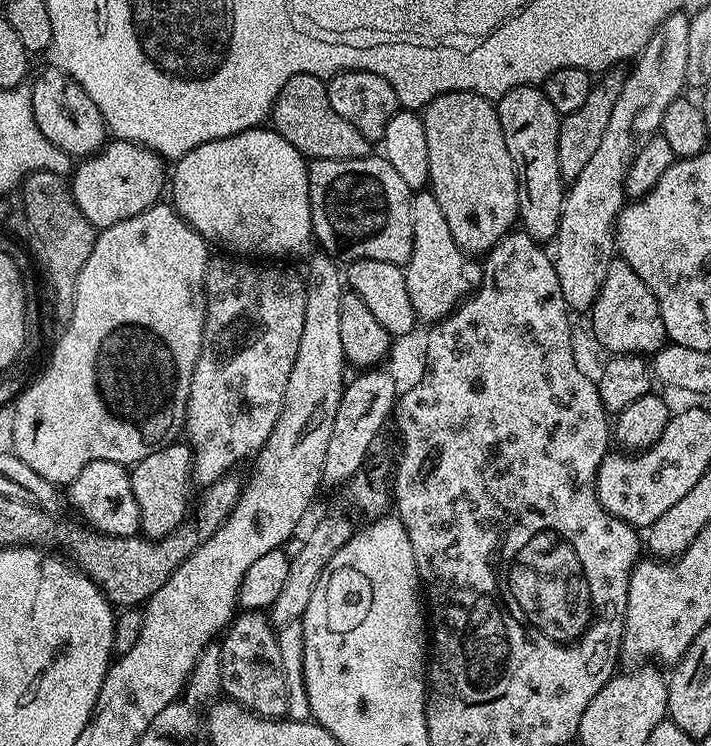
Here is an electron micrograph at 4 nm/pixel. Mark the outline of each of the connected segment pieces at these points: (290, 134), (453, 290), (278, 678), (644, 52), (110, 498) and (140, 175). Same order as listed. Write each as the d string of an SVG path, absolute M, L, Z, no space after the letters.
M300 72L282 86L278 98L272 103L270 124L279 136L290 142L290 146L312 160L357 160L370 152L370 141L362 138L362 134L358 134L358 130L330 106L327 83L309 72Z
M431 190L412 192L410 222L412 249L407 264L403 265L410 302L414 305L417 321L444 320L479 288L484 277L481 261L459 248L453 235L450 234L446 215L438 206L438 198L434 198Z
M244 610L228 625L219 641L222 662L220 686L223 695L271 720L288 715L288 684L277 633L271 619L263 611Z
M683 11L670 14L654 30L650 42L641 50L639 56L635 57L631 65L632 73L623 77L618 102L614 102L614 111L610 113L610 122L606 125L606 134L602 134L602 142L598 151L586 162L582 174L567 185L561 220L558 233L554 239L554 263L562 288L563 298L569 309L573 311L591 309L597 298L598 290L605 280L606 272L612 264L616 252L615 247L615 225L616 218L626 203L624 191L624 173L628 171L629 164L635 158L642 142L657 135L661 131L660 123L663 114L669 104L682 96L686 88L688 75L686 74L686 58L690 50L690 30L688 29L689 17Z
M90 462L74 478L72 484L67 485L66 500L81 512L97 532L109 534L136 534L140 532L140 511L138 502L134 502L134 490L129 469L118 462Z
M109 139L100 151L81 159L70 176L72 200L92 227L103 230L161 203L166 192L166 161L142 144Z

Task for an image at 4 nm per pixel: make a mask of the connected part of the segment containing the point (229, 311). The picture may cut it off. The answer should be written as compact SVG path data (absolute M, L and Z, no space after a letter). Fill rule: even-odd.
M228 258L232 260L213 259L208 266L208 272L204 276L204 294L208 301L208 313L204 323L204 341L198 362L194 366L194 378L190 382L190 398L188 399L188 416L184 419L187 443L192 449L192 474L195 483L207 486L221 480L223 476L233 471L235 464L240 464L244 459L255 457L260 447L268 441L274 426L280 417L280 411L284 405L286 394L286 382L290 382L290 370L294 370L294 362L298 354L298 338L302 338L302 322L306 318L306 298L308 289L305 281L300 280L292 272L284 268L271 268L268 262L249 262L244 258Z

